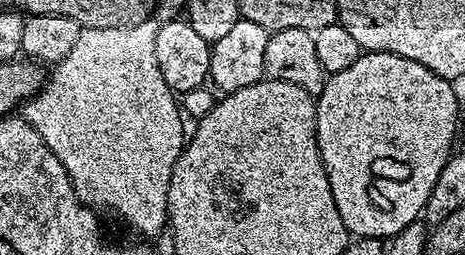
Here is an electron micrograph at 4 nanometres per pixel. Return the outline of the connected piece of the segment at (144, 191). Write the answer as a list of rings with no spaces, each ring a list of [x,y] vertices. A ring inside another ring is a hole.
[[[151,16],[138,26],[125,26],[124,28],[82,28],[80,36],[76,40],[76,45],[72,47],[72,52],[64,56],[64,60],[58,63],[49,71],[44,85],[34,97],[28,99],[21,107],[20,116],[52,148],[56,160],[64,164],[68,176],[74,185],[74,191],[78,194],[78,199],[95,211],[111,210],[118,218],[123,218],[130,226],[135,226],[142,234],[158,234],[167,229],[168,219],[166,209],[168,208],[168,188],[172,180],[172,168],[176,168],[176,160],[181,156],[184,149],[184,134],[182,138],[182,114],[178,111],[179,99],[173,90],[164,84],[164,76],[160,72],[160,64],[156,64],[156,32],[160,22],[157,17]]]

